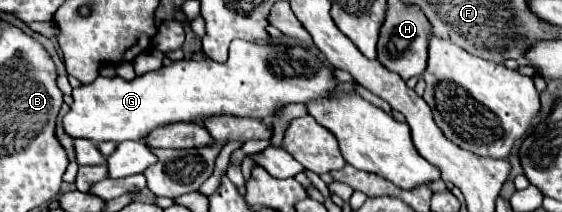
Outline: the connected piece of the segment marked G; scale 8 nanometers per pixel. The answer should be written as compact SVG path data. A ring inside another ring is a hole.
M234 39L230 45L230 57L226 63L216 63L212 59L204 61L172 61L156 71L148 71L144 75L136 75L132 81L122 77L102 77L98 75L96 81L82 85L80 89L72 91L74 103L70 105L70 113L64 117L64 129L72 137L84 137L92 141L114 141L122 143L128 139L146 139L154 129L172 125L172 123L202 123L208 117L218 115L234 115L234 117L254 117L264 119L274 115L280 107L288 103L306 103L308 113L318 119L324 127L328 127L338 143L344 159L354 165L356 169L376 173L388 181L392 181L400 189L416 189L416 187L430 187L434 181L440 179L440 169L432 167L418 149L412 145L412 133L406 123L396 121L390 113L382 111L380 107L364 101L358 93L348 95L332 95L334 87L332 67L324 59L320 59L314 51L302 47L284 47L284 45L250 45L242 39Z

